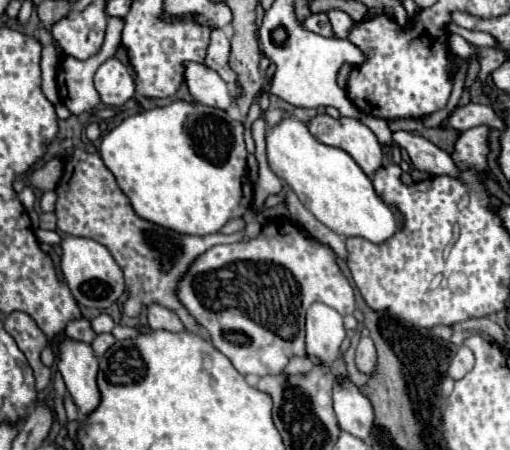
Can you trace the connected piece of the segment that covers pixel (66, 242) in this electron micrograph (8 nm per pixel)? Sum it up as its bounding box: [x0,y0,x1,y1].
[61,235,125,311]

